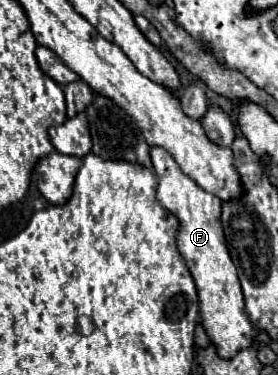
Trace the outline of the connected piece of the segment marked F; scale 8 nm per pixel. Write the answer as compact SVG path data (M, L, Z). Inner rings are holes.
M153 146L151 160L153 160L155 176L159 180L157 200L165 210L169 210L179 220L177 248L185 258L187 268L197 286L197 294L201 302L201 322L207 330L209 340L215 342L215 346L219 346L219 354L223 354L223 358L231 358L235 350L241 350L243 346L251 346L251 338L255 338L255 328L245 314L245 302L237 278L237 268L225 246L223 228L219 222L221 200L215 194L205 192L195 180L183 174L179 164L173 160L173 156L167 150Z

